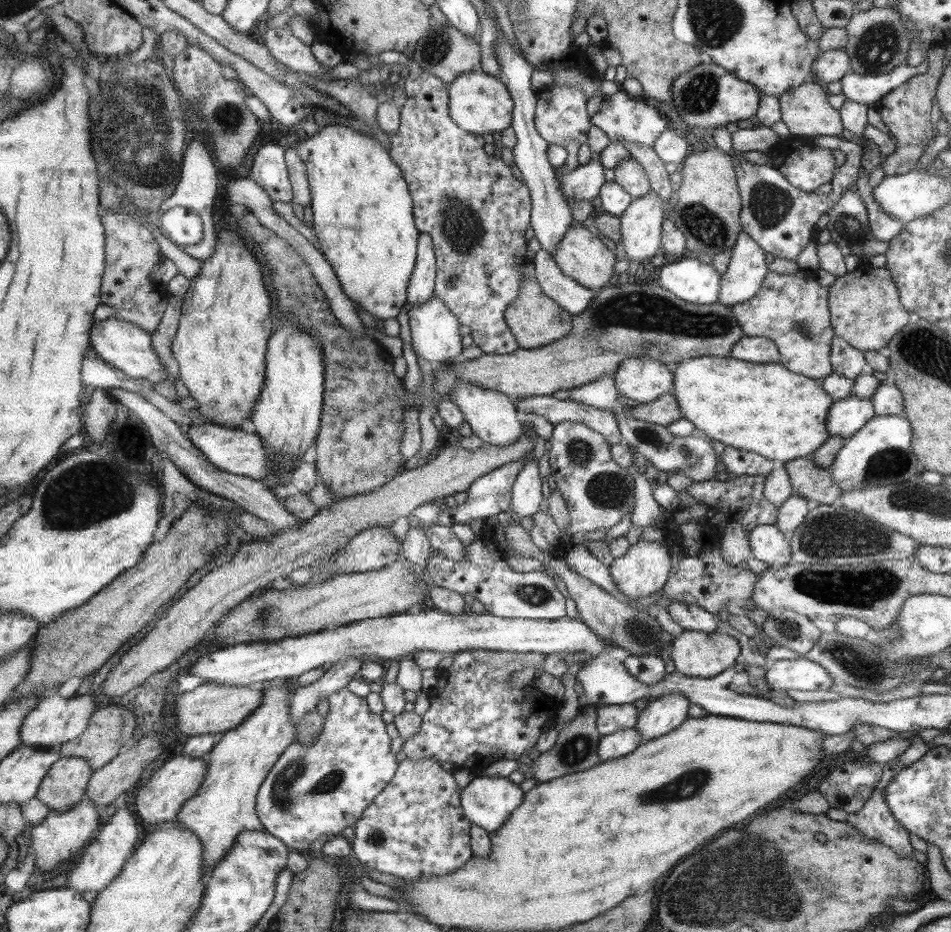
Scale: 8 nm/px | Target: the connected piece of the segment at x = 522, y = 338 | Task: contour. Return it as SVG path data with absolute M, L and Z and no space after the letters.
M531 261L520 268L520 278L522 279L517 289L517 296L504 310L509 331L520 344L519 349L539 348L567 336L572 330L572 315L543 293L536 281L535 267Z

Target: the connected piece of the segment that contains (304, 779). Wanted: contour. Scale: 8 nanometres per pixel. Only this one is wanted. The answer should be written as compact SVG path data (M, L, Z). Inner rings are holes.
M339 689L337 692L332 692L326 696L327 698L327 714L321 727L321 732L315 737L315 740L308 745L297 742L296 740L280 754L275 764L269 769L267 776L264 778L263 784L260 785L259 792L256 794L256 815L265 828L265 832L269 832L274 838L277 838L283 845L300 853L306 853L309 846L317 842L318 836L326 835L339 836L344 828L353 828L357 820L361 817L366 809L375 801L378 794L385 788L385 785L395 776L396 768L399 764L395 761L395 755L389 751L389 735L386 733L386 724L381 719L380 715L369 710L367 698L358 697L352 691L347 689Z

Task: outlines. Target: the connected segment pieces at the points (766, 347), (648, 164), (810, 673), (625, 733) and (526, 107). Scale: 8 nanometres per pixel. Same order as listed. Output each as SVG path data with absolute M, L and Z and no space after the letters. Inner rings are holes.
M741 337L733 346L730 358L749 363L780 363L776 343L764 337Z
M621 142L625 150L642 166L645 174L648 175L651 190L655 191L661 198L664 198L666 213L668 213L667 200L671 194L671 184L667 177L663 164L652 147L640 145L634 142Z
M803 657L778 659L768 664L764 679L771 690L827 690L831 677L824 668Z
M634 727L618 730L613 734L600 736L596 755L599 762L629 754L637 745L643 742Z
M501 31L498 32L494 40L494 52L496 52L497 62L500 64L498 78L507 87L514 102L510 128L515 133L516 143L512 148L512 164L515 166L515 171L522 178L524 185L528 187L529 191L532 191L530 225L535 240L539 242L540 248L552 257L558 242L563 238L573 220L571 218L571 207L569 207L558 189L554 169L549 164L546 155L548 142L545 142L535 131L533 118L536 98L535 92L532 92L529 87L529 77L534 68L524 57L515 53Z

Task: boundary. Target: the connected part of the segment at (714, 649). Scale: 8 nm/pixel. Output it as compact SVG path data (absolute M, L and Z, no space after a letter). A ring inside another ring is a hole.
M684 630L679 633L672 640L670 650L675 672L679 675L697 678L716 677L719 672L723 673L725 669L733 667L735 658L741 653L739 642L729 635L705 634L693 630Z

